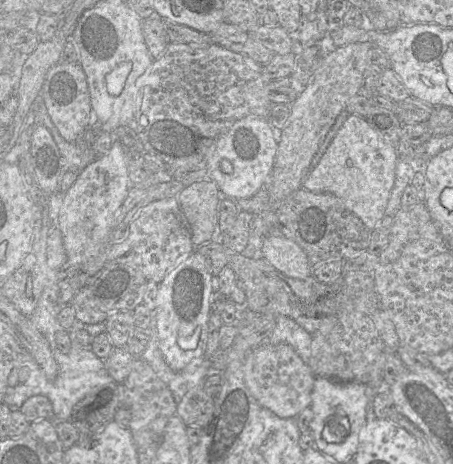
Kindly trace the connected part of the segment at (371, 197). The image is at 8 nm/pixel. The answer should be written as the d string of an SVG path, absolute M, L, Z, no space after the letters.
M350 114L337 131L317 166L304 178L302 188L310 192L333 194L363 222L367 229L372 231L385 216L387 203L395 183L397 161L397 149L386 143L382 135L363 118Z

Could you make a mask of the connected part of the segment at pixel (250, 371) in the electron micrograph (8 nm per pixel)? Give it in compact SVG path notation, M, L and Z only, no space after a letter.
M265 343L252 349L244 363L244 377L257 402L280 418L296 418L299 412L311 405L316 376L286 343Z

